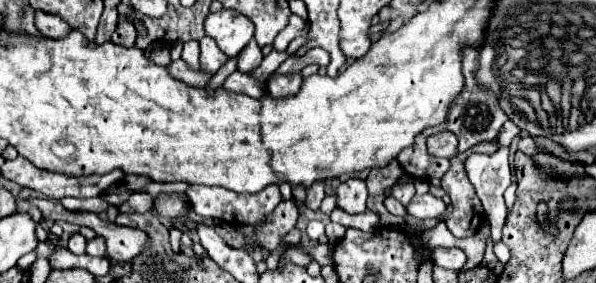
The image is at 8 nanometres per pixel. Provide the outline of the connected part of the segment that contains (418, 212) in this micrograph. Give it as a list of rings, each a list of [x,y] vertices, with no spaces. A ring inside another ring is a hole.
[[[430,192],[424,194],[424,196],[420,196],[420,198],[414,196],[412,202],[410,202],[408,208],[406,208],[406,212],[412,214],[414,218],[418,218],[418,220],[426,220],[426,218],[440,218],[440,216],[444,214],[444,210],[446,210],[444,200],[432,196]]]

